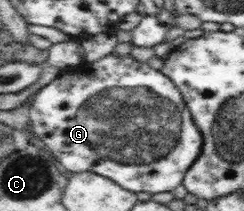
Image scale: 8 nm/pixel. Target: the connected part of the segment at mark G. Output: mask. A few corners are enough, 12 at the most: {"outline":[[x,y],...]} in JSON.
{"outline":[[82,61],[34,95],[63,172],[172,193],[202,135],[168,75]]}

